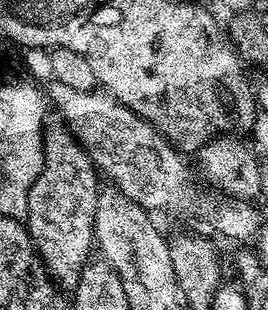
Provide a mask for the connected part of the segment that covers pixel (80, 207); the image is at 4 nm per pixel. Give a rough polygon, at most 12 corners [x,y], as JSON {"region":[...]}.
{"region":[[45,125],[24,223],[68,290],[95,247],[99,173]]}

